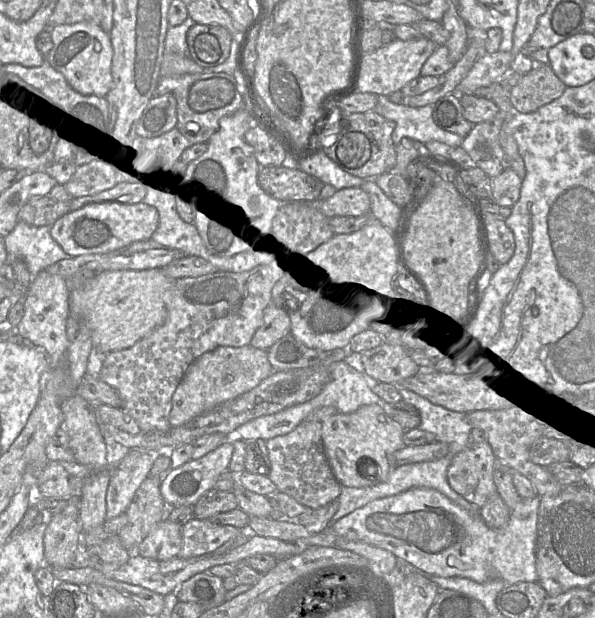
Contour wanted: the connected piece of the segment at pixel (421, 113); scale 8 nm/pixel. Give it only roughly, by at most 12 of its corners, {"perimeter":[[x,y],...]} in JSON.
{"perimeter":[[378,95],[373,111],[396,124],[395,146],[403,138],[451,148],[463,137],[433,119],[434,104],[410,107]]}

